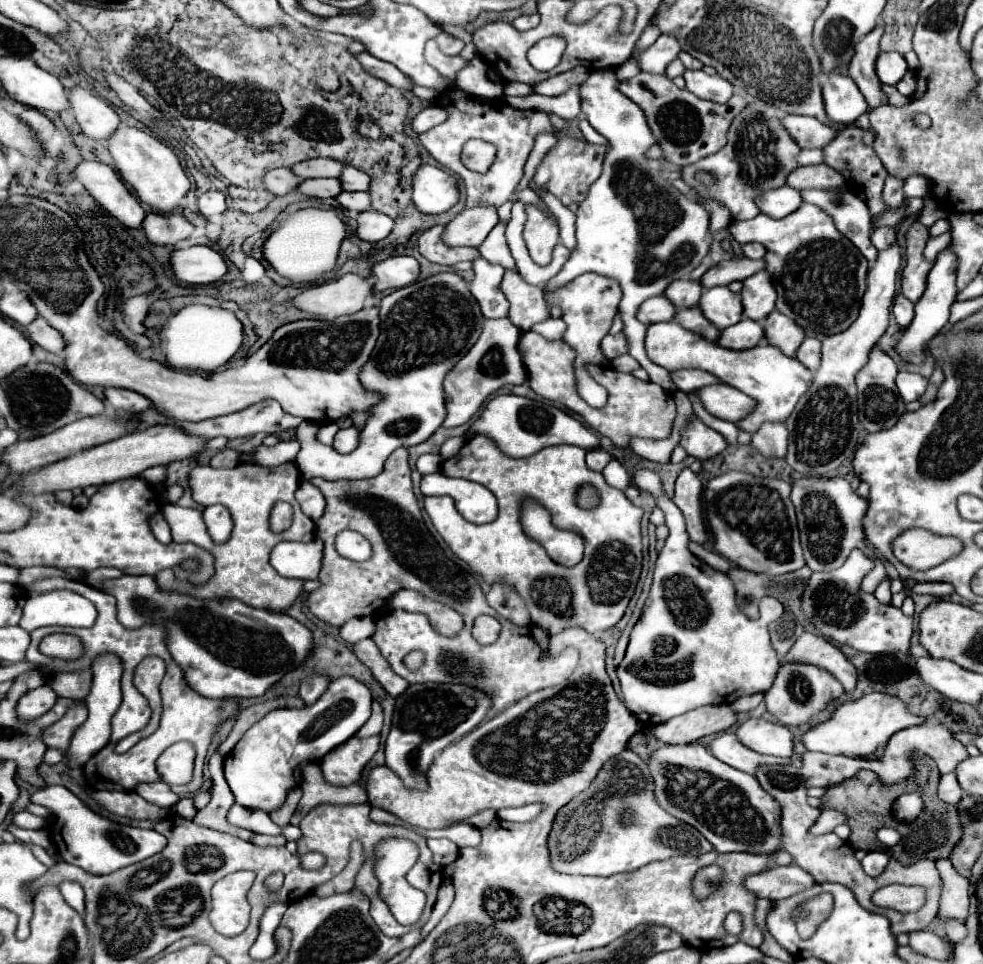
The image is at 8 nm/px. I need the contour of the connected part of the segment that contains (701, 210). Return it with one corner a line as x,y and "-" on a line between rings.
613,69
591,71
587,81
581,83
581,109
585,111
591,127
609,141
609,151
605,153
601,177
591,185
587,199
575,213
577,247
571,251
569,261
561,267
561,271
547,281
547,287
561,287
589,271
617,279
623,289
619,317
629,343
629,355
639,361
653,383
661,385
665,391
675,391
669,373
649,361
645,353
647,327
635,319
635,313
645,299
663,295
671,281
687,279
687,275
707,255
709,243
705,243
705,235
709,227
709,213
703,205
685,197
667,179
663,179
659,169
653,167
651,177
651,161
645,153
657,141
641,109
619,93
617,83

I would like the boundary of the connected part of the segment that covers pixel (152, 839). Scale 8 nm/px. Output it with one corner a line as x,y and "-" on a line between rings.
51,785
37,789
31,795
31,801
37,805
45,805
51,815
55,817
51,833
51,841
55,849
61,853
63,861
77,865
93,875
107,875
113,873
121,867
139,863
159,851
165,849
167,841
161,833
155,829
139,829
139,827
129,827
129,825
117,825
97,813
93,813
83,801
79,801
69,789
61,785

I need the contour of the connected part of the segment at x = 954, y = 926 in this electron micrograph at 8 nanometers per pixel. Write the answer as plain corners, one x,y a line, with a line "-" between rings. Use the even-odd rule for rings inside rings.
949,919
949,921
945,921
945,933
947,933
947,937
955,943
955,941
961,941
963,937
965,937
965,923
963,921
953,921
953,919

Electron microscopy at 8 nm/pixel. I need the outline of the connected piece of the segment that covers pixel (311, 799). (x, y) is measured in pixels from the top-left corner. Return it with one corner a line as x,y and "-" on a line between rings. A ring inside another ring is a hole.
309,763
303,769
303,797
299,801
299,807
295,815
291,817
293,825
299,825
299,821
309,813
313,807
321,803
335,803
335,805
347,805
347,803
369,803
367,801
367,789
363,783
355,781
353,785
329,785
319,769
317,763

